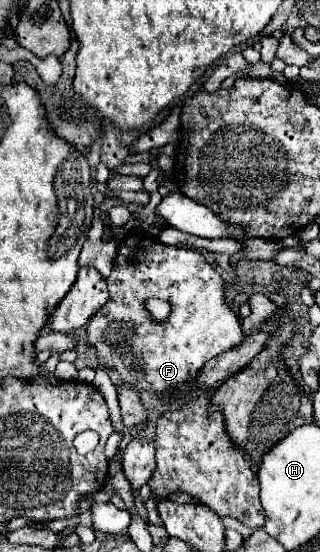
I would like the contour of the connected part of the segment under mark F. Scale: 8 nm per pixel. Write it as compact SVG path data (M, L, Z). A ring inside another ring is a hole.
M130 235L118 241L118 257L108 277L110 299L90 319L88 341L98 351L98 361L110 365L112 371L126 381L126 373L134 373L136 387L154 393L162 403L196 391L196 373L206 361L236 347L244 333L232 307L224 301L224 285L216 269L202 259L200 251L168 247L154 237ZM158 297L172 305L166 323L152 323L144 309L146 299Z

